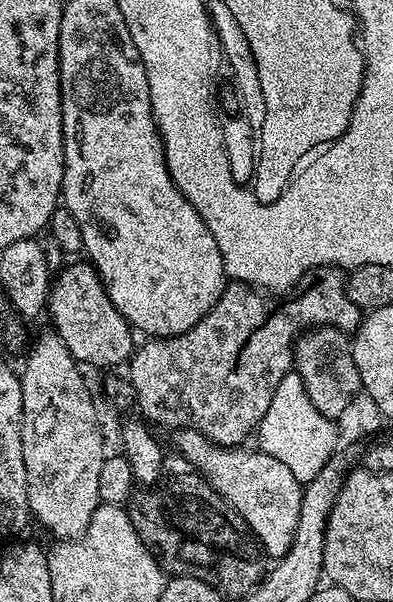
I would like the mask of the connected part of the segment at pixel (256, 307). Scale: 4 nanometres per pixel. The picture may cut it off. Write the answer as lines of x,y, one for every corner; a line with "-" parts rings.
311,268
289,294
267,294
249,284
227,283
216,306
192,330
179,336
150,338
145,341
147,344
135,347
128,361
128,379
141,415
154,426
202,432
220,447
245,445
264,414
268,414
280,378
294,368
294,343
298,337
312,328
324,327
353,334
361,326
364,313
348,298
346,278
347,273
341,268

